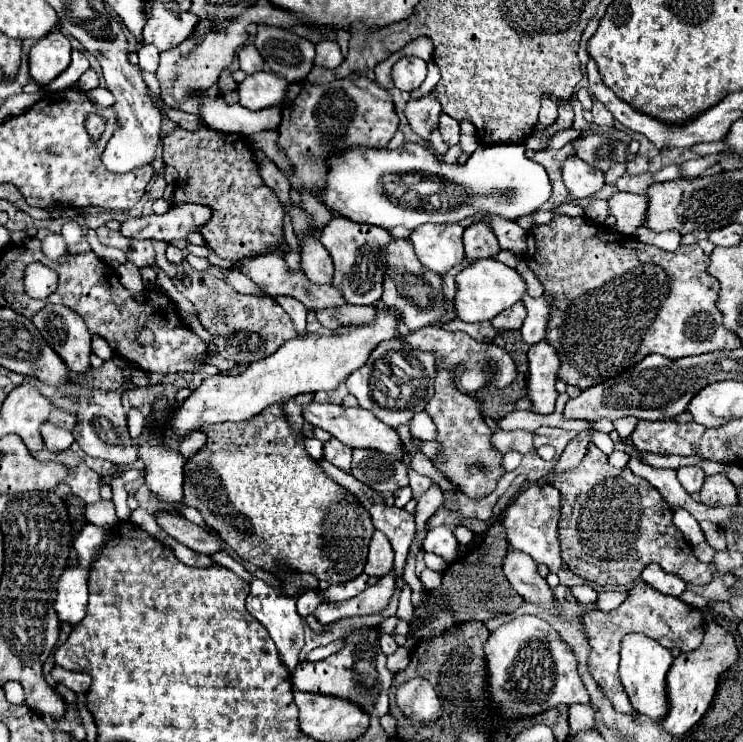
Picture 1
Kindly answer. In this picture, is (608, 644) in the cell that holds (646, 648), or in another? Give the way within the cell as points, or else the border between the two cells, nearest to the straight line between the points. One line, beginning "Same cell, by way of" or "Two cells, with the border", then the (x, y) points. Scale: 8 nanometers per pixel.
Two cells, with the border (640, 715), (633, 708), (618, 675), (620, 647), (623, 638), (630, 633), (644, 634), (671, 651)

